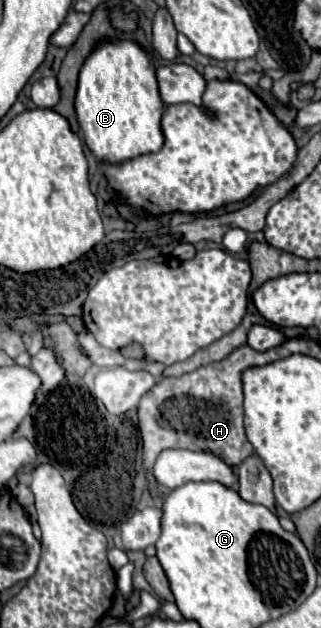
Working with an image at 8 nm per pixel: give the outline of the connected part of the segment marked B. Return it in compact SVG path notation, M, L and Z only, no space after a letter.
M105 40L95 46L79 72L75 110L85 144L99 162L109 166L117 166L141 154L159 152L165 142L161 130L165 104L157 90L155 68L133 40Z

